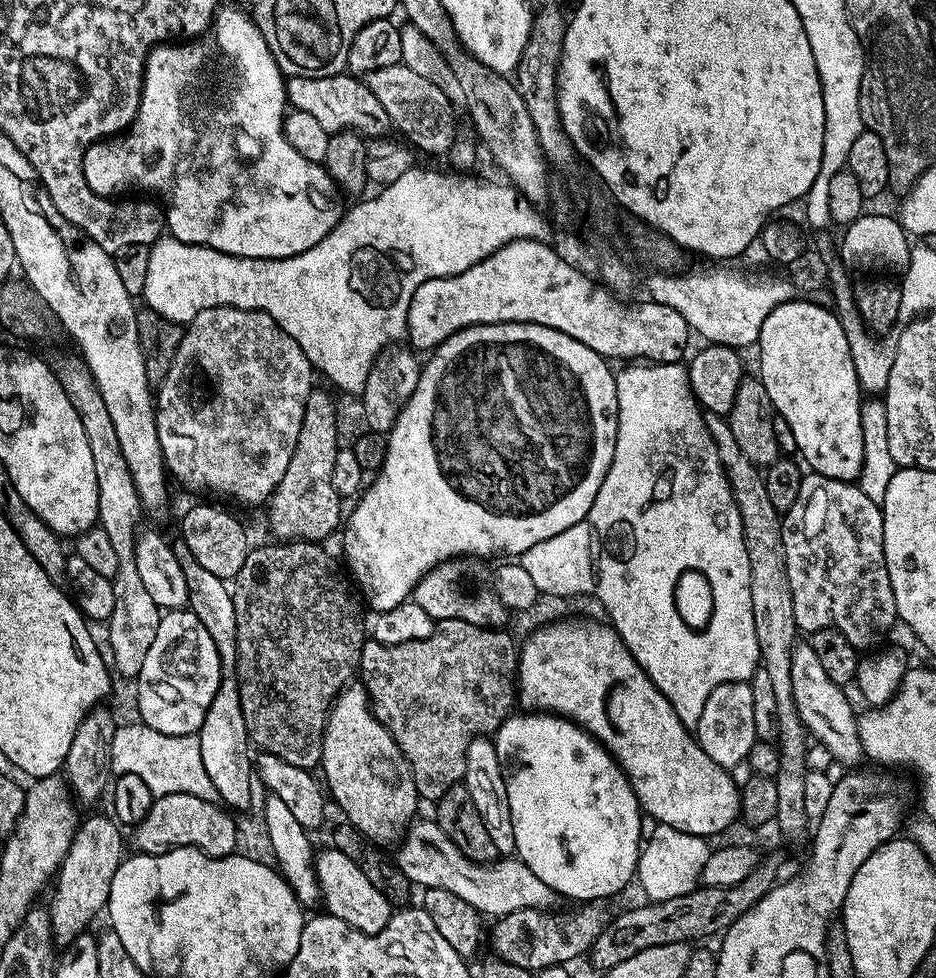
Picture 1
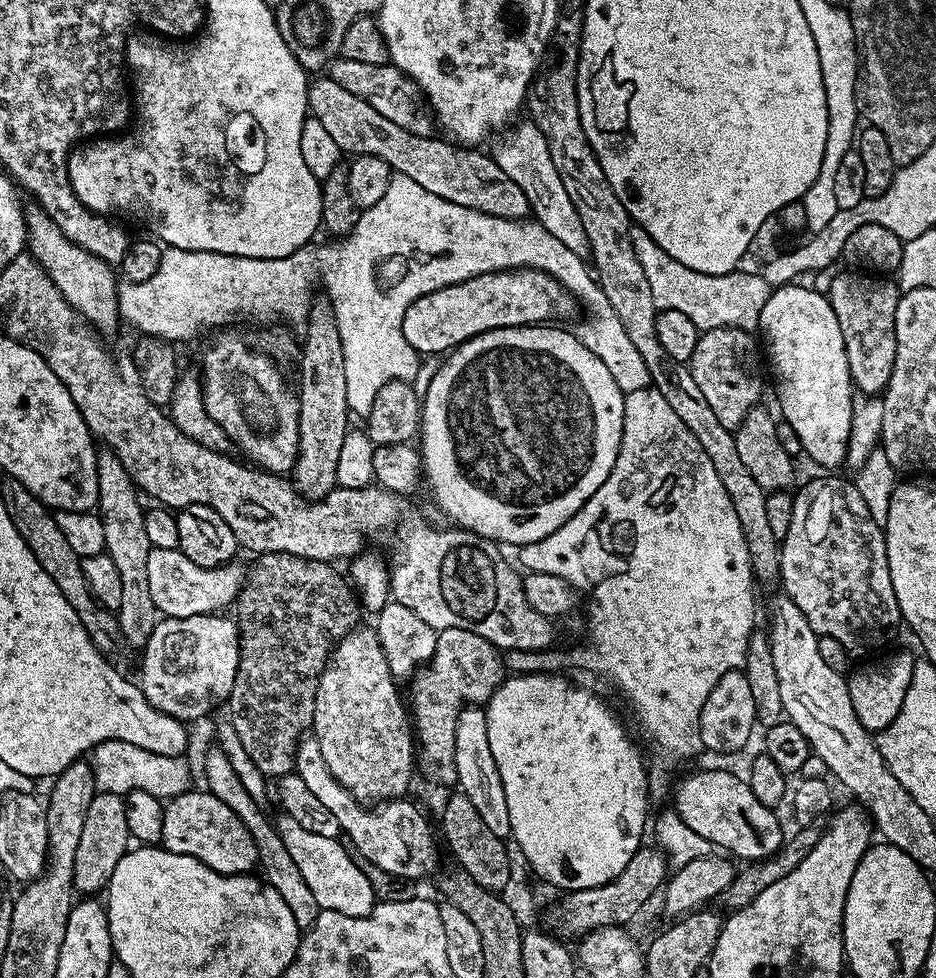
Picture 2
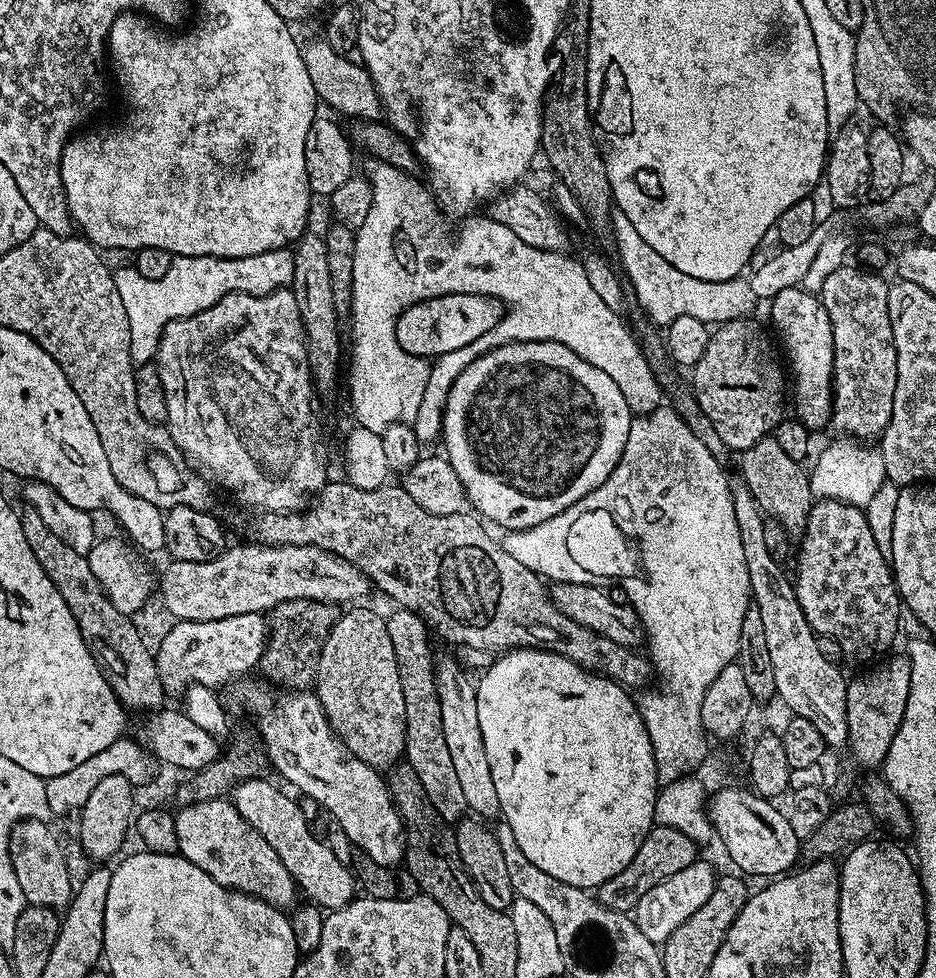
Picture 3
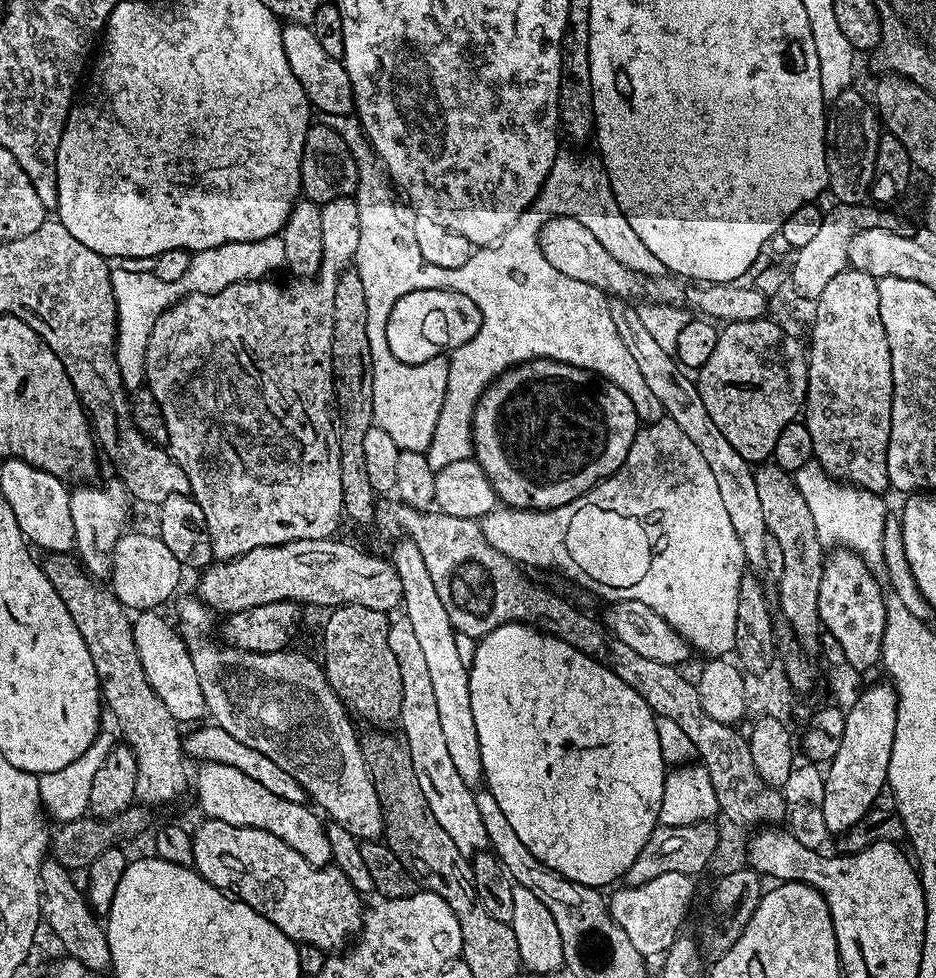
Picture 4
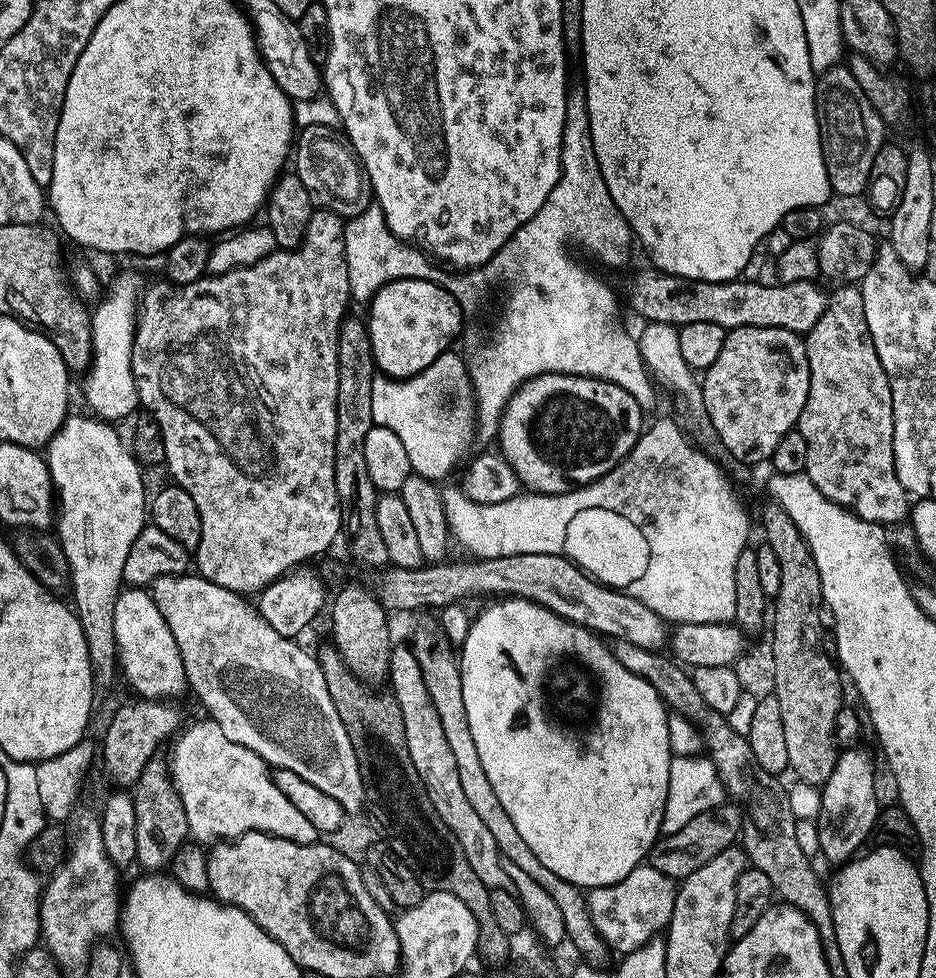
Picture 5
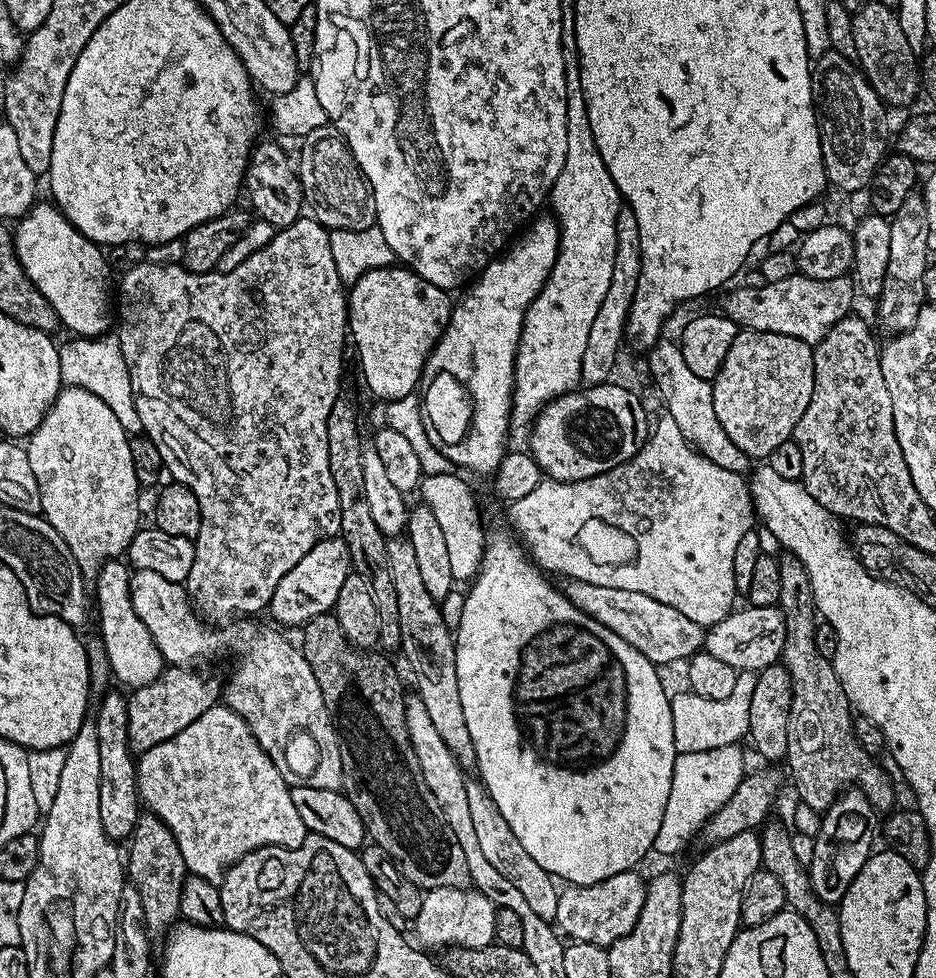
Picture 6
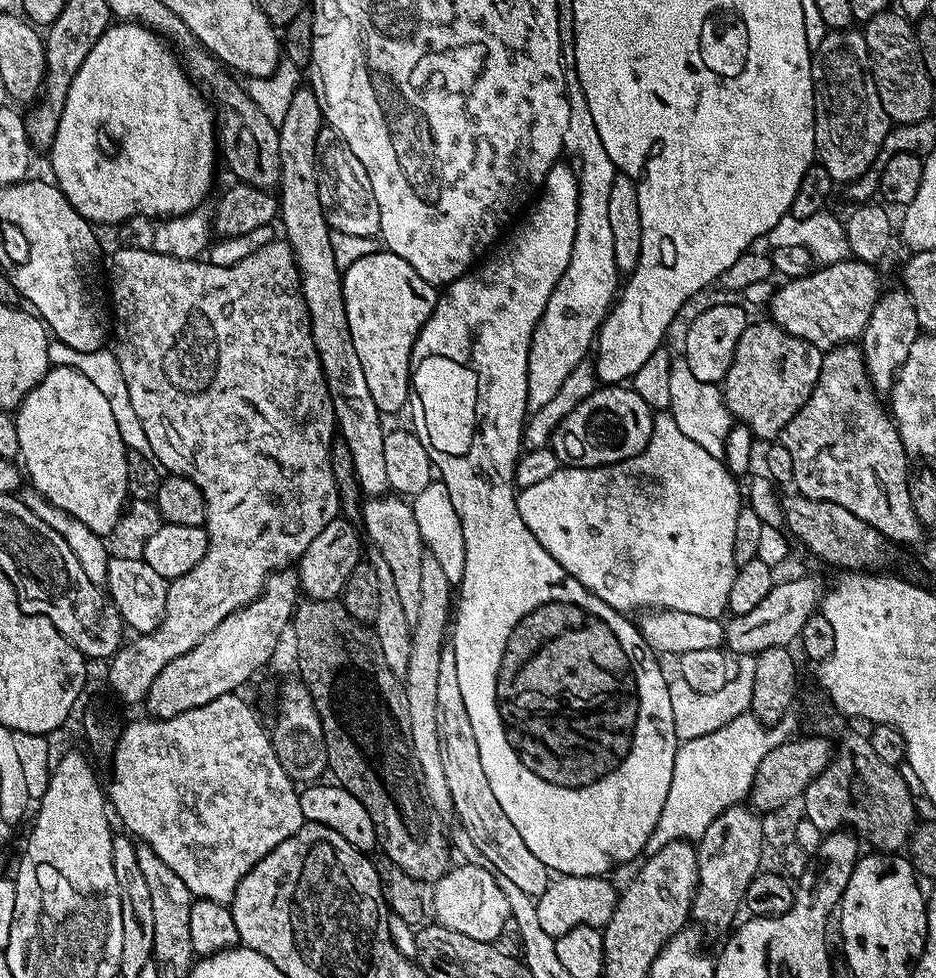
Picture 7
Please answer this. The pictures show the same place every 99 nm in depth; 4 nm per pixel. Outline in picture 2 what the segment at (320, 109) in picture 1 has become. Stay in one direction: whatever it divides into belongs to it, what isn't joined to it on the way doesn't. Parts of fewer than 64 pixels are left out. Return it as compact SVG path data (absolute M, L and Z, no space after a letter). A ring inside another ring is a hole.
M330 78L313 79L309 83L306 108L311 119L322 122L322 127L334 137L334 142L338 142L341 153L352 152L353 157L382 158L395 175L411 178L422 186L422 190L430 190L430 194L438 194L438 198L446 198L446 202L454 202L470 210L513 221L529 215L526 194L522 194L491 155L483 156L480 150L460 147L447 139L432 140L431 135L415 136L410 130L402 130L402 126L390 122L390 118L382 118L370 102L362 102L362 98L350 94L350 90L338 86L338 82Z

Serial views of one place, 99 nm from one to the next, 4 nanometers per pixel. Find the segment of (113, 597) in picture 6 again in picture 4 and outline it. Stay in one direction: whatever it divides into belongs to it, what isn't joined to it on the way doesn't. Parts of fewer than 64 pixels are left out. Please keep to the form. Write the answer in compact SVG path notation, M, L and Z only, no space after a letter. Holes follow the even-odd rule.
M156 610L141 611L132 625L134 646L138 646L142 670L146 670L150 686L154 686L154 694L166 702L166 710L170 710L178 722L205 719L208 707L206 698L202 698L202 682L198 682L198 670L194 670L189 645L185 644L183 635L173 625L172 629L160 614Z

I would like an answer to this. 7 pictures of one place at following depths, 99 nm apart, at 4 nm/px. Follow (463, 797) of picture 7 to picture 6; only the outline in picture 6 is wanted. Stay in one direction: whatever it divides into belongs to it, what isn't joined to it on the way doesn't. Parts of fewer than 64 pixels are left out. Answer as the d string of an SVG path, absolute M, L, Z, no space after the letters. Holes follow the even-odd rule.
M476 778L469 779L467 783L466 799L470 802L474 834L478 834L478 843L482 845L485 858L489 862L494 862L498 874L503 874L506 878L510 878L510 882L514 882L515 888L526 897L526 903L532 907L534 914L538 914L538 918L549 922L555 921L558 898L561 893L557 881L549 872L542 870L542 866L538 866L538 862L534 862L534 858L530 858L530 854L526 854L522 842L518 842L518 838L514 838L514 830L510 830L506 818L502 818L498 806L494 806L483 783Z

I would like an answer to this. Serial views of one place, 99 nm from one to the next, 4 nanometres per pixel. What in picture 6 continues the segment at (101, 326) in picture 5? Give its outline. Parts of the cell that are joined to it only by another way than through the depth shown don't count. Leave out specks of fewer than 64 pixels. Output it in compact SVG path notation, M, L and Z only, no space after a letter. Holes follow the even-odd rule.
M105 334L91 338L72 338L69 344L61 343L60 379L65 385L73 388L85 388L90 394L98 394L110 410L122 422L125 432L136 434L141 431L140 415L134 406L134 393L130 386L130 374L126 370L126 362L122 358L120 341L115 335Z

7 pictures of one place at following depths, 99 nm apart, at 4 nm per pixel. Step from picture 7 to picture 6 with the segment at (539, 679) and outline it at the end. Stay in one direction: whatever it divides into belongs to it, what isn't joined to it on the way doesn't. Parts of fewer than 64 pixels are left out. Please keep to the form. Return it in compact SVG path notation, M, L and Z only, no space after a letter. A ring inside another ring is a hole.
M551 215L542 216L533 219L511 241L507 251L493 258L483 272L479 273L478 279L467 289L469 292L461 298L460 304L458 300L453 307L446 330L424 364L427 379L432 379L428 385L423 385L425 388L424 394L422 393L426 434L433 446L457 469L469 468L472 472L492 474L496 472L506 453L506 445L510 440L509 416L512 412L516 347L522 334L524 315L530 302L534 302L547 282L556 255L560 253L560 225ZM511 531L508 532L496 532L493 536L491 533L487 537L484 545L484 557L480 562L474 579L471 581L471 584L473 583L472 589L469 590L468 597L465 598L464 605L460 608L458 626L455 625L454 628L458 694L461 695L462 714L466 714L466 726L470 729L470 738L474 738L474 750L476 751L475 767L477 769L480 768L480 773L478 773L479 779L490 794L494 806L498 806L502 818L506 818L510 830L514 830L514 838L518 838L518 842L522 842L523 848L526 849L526 854L530 854L530 858L534 858L534 862L538 862L538 866L542 866L542 870L549 872L557 881L563 882L563 880L568 880L564 882L567 882L569 885L602 882L606 878L614 878L614 874L633 871L637 867L636 863L647 852L651 853L653 851L652 843L654 838L658 838L658 826L662 826L662 814L666 814L666 798L670 798L670 782L674 778L674 762L678 755L678 749L674 746L674 718L672 717L670 692L664 689L664 684L660 681L659 674L656 673L659 672L657 665L652 664L650 658L646 658L646 654L634 650L634 646L630 646L630 642L626 642L626 638L622 638L614 630L610 630L602 622L598 622L593 616L586 614L578 606L574 606L574 602L570 602L559 587L555 588L548 581L551 579L533 563L523 543Z

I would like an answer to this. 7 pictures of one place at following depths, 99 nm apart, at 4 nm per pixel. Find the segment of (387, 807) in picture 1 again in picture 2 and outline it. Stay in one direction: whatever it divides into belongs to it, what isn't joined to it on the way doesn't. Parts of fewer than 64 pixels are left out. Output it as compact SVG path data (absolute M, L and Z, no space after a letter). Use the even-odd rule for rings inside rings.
M357 626L348 636L337 641L322 673L314 702L314 716L310 727L311 735L322 750L330 774L349 794L368 806L385 800L398 800L409 795L408 783L414 776L414 765L418 760L418 748L414 743L414 725L409 709L400 701L398 681L386 666L386 654L378 642L375 627Z

